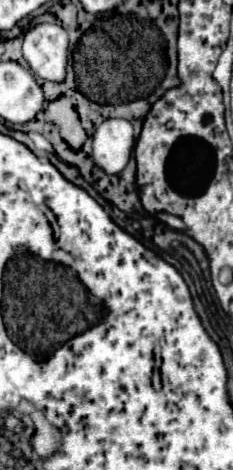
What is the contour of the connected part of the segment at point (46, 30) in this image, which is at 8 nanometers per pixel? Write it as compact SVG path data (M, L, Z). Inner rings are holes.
M38 24L28 30L24 34L22 54L36 76L56 84L66 80L70 42L60 24Z

